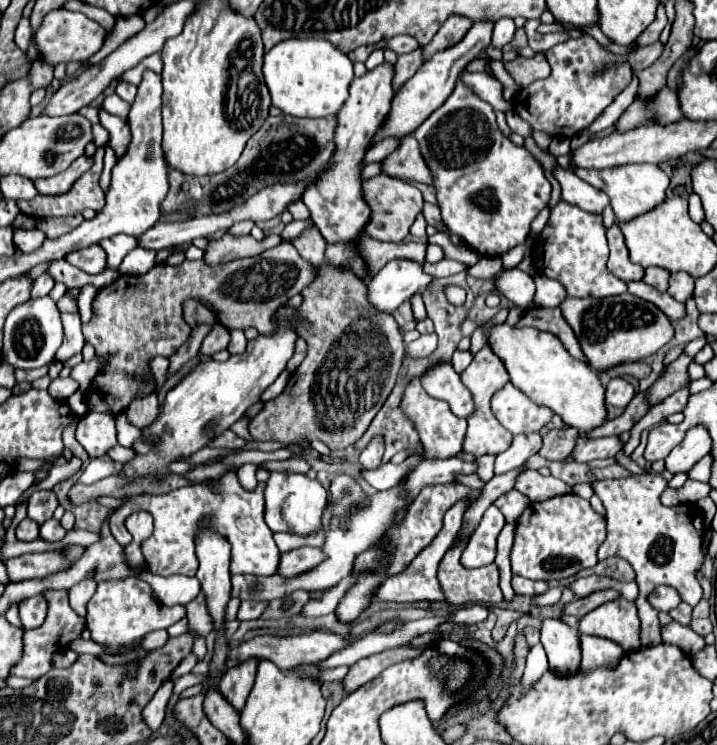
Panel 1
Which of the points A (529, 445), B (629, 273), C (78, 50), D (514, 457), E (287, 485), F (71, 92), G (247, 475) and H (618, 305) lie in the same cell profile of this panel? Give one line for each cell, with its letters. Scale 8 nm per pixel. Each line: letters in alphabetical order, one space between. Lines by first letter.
A D
B
C
E
F
G
H

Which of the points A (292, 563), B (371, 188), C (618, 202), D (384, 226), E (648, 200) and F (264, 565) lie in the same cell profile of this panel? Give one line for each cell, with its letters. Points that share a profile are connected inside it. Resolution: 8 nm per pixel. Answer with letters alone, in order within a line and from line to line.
A
B D
C E
F

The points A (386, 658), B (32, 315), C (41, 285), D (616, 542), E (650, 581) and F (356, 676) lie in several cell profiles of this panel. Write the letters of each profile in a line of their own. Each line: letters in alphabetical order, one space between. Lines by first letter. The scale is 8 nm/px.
A F
B
C
D E

